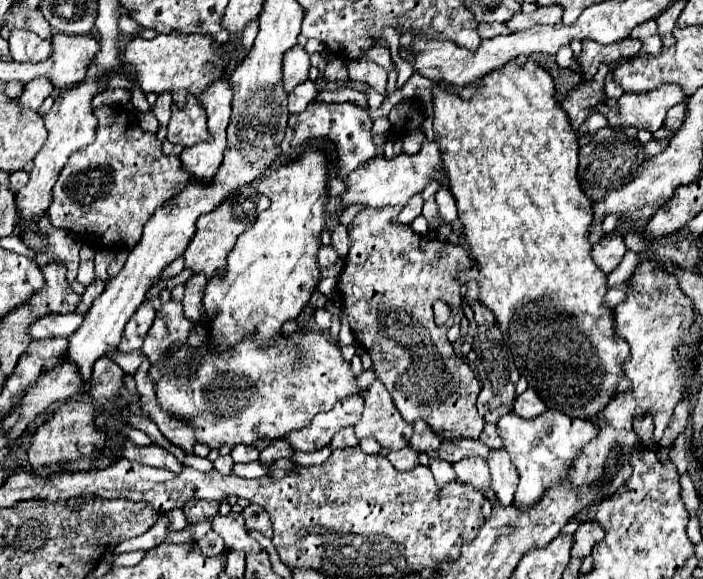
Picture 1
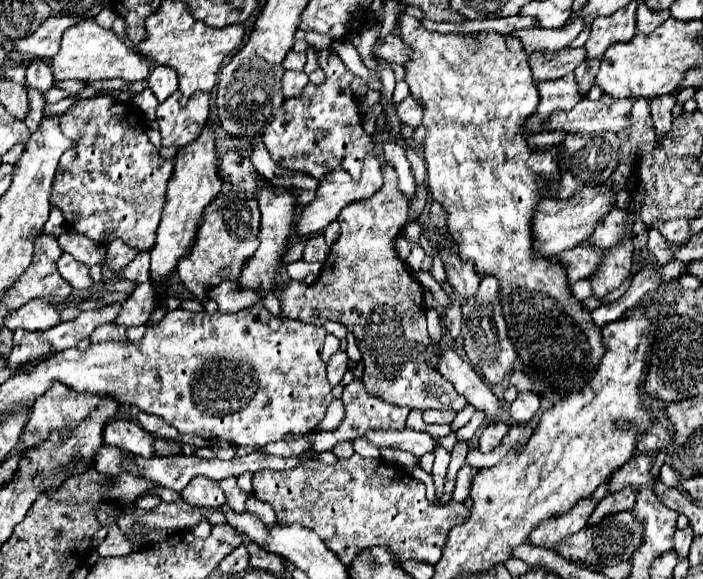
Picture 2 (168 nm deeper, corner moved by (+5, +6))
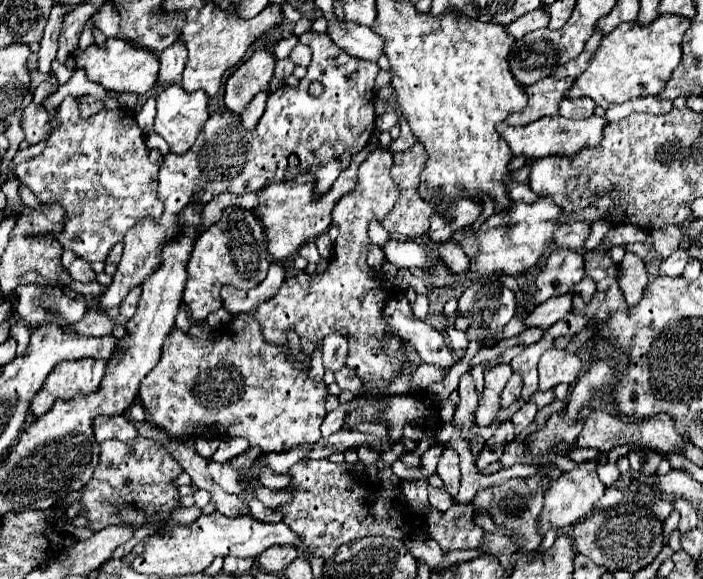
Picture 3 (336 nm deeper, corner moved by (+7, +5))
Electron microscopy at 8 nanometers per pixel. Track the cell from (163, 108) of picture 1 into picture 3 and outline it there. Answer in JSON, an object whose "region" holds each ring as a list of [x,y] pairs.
{"region":[[[175,41],[171,47],[167,47],[159,55],[159,63],[161,63],[161,69],[159,69],[157,83],[161,87],[171,85],[171,83],[179,83],[181,73],[183,73],[183,65],[185,65],[185,45]]]}

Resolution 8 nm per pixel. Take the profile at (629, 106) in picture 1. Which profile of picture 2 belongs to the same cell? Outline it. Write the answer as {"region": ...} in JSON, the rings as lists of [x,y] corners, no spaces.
{"region":[[[583,98],[571,112],[553,112],[541,130],[563,130],[567,134],[587,136],[601,132],[619,132],[631,124],[629,112],[635,100],[615,100],[611,106]]]}

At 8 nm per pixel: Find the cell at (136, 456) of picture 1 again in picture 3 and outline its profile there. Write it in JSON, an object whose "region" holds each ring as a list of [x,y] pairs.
{"region":[[[117,415],[117,417],[97,417],[93,421],[93,431],[95,431],[95,439],[101,443],[105,439],[119,439],[123,443],[135,441],[137,439],[137,429],[127,421],[125,415]]]}

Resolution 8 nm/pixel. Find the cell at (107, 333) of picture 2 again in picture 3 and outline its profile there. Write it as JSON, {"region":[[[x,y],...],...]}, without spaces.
{"region":[[[87,311],[85,317],[79,323],[75,323],[75,331],[85,337],[105,337],[105,335],[113,333],[115,325],[125,326],[128,320],[122,315],[111,319],[111,317],[97,313],[97,311]]]}

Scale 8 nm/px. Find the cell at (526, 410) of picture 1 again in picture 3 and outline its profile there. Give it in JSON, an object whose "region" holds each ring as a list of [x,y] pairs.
{"region":[[[525,403],[525,405],[511,417],[517,435],[535,419],[535,413],[537,413],[537,405],[535,405],[535,403]]]}

